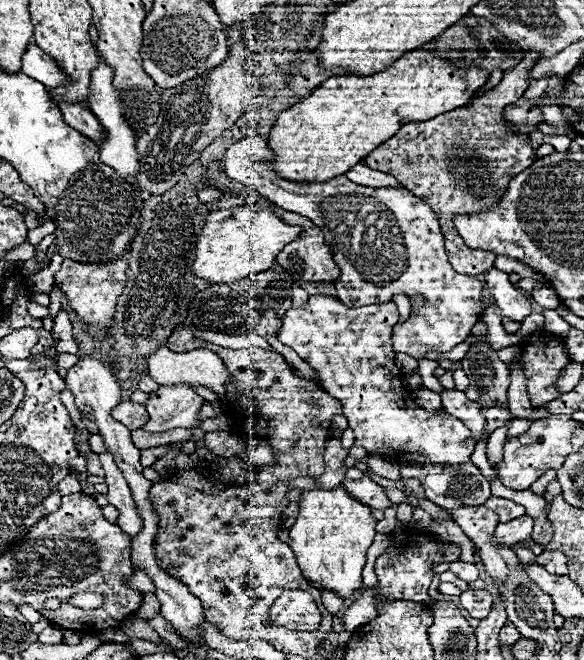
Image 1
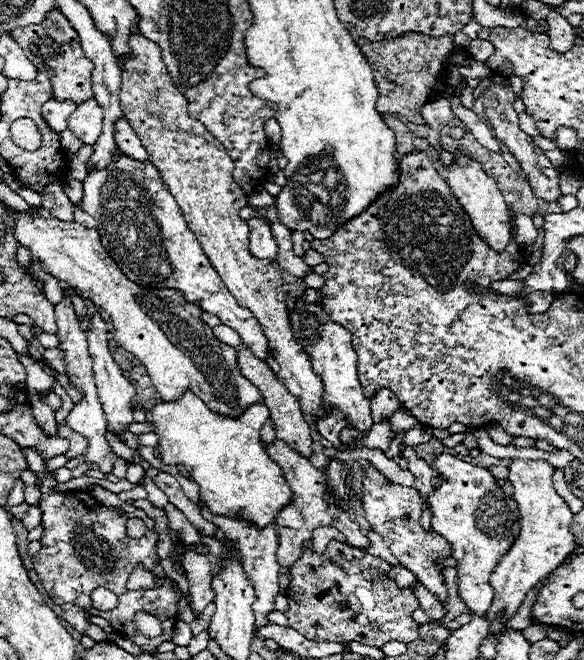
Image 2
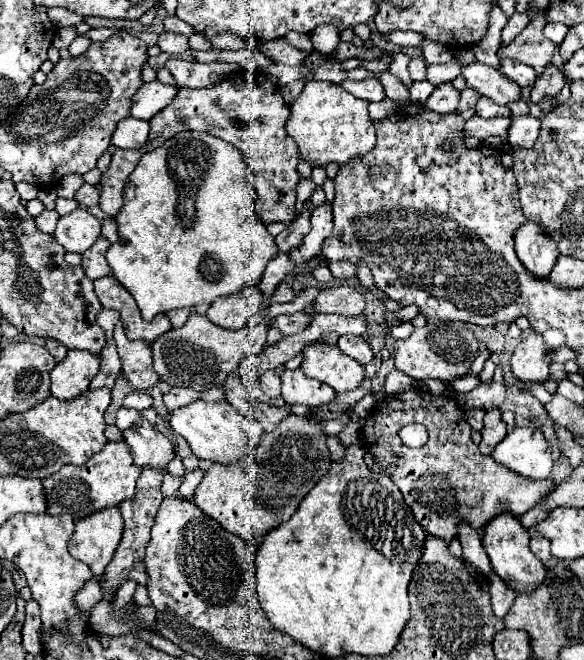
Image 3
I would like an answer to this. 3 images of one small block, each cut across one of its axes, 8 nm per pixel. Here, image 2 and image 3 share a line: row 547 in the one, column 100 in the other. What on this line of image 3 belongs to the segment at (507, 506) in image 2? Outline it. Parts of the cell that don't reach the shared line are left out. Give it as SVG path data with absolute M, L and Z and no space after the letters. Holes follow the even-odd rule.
M124 440L106 442L106 446L80 468L64 466L60 472L42 480L44 494L48 500L46 514L50 516L70 514L74 520L80 520L108 506L118 506L122 500L134 496L138 476L140 476L140 468L136 468Z

